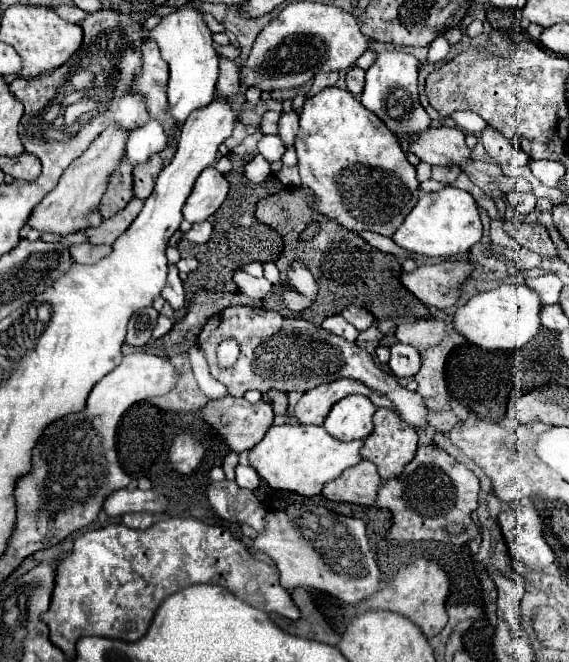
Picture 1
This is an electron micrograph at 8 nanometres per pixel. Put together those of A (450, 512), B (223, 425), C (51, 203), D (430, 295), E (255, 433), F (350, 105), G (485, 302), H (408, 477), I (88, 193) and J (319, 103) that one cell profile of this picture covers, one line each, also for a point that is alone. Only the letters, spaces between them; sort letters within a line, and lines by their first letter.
A H
B E
C I
D
F J
G

